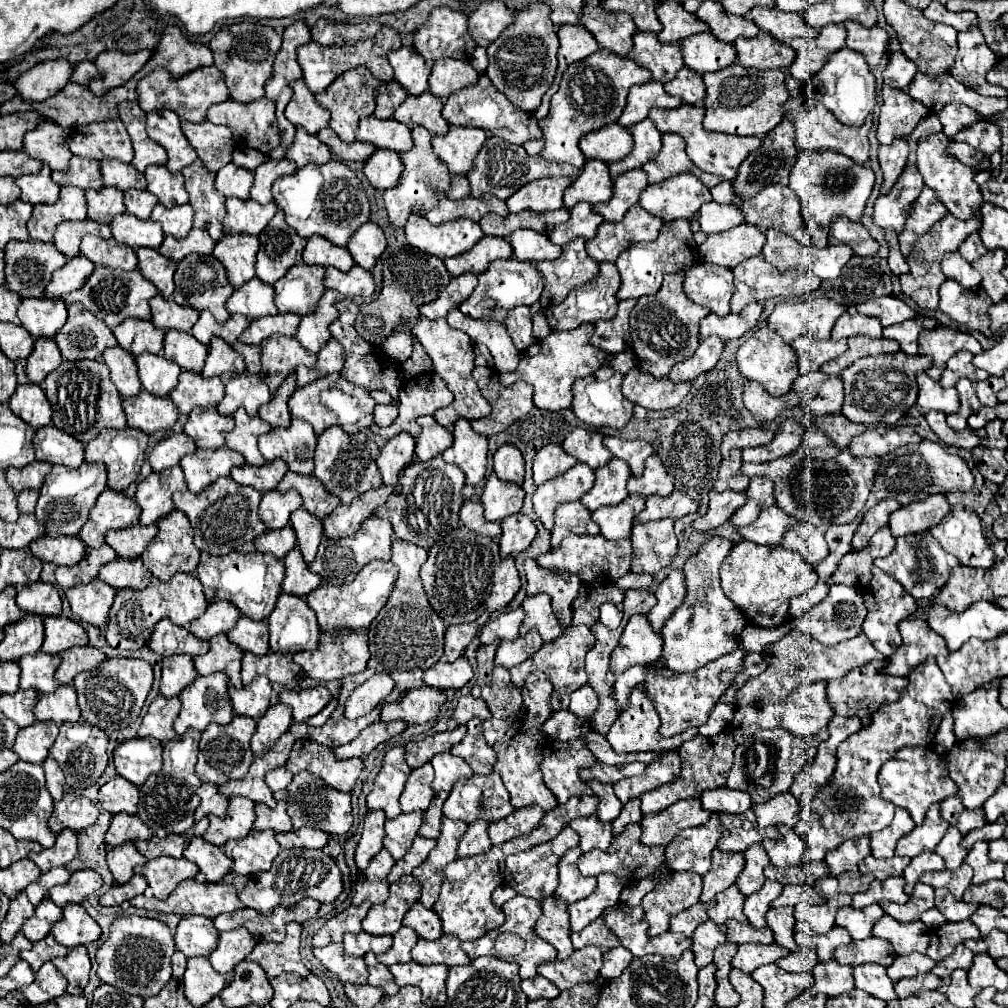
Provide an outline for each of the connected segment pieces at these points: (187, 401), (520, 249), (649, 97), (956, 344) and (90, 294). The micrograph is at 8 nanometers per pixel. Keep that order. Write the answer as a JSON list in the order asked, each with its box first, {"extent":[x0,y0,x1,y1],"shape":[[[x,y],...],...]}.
[{"extent":[171,370,223,414],"shape":[[[183,370],[179,374],[179,384],[171,390],[171,400],[179,412],[189,414],[193,408],[217,406],[223,398],[223,384],[215,378],[203,378],[199,372]]]},{"extent":[509,230,561,262],"shape":[[[515,230],[509,236],[509,244],[513,246],[515,258],[525,262],[553,260],[561,254],[561,246],[549,242],[547,236],[537,234],[535,230]]]},{"extent":[619,80,681,128],"shape":[[[651,80],[647,84],[641,84],[641,86],[633,86],[633,90],[627,96],[627,106],[625,106],[625,110],[623,110],[621,118],[619,118],[619,124],[623,128],[631,128],[633,124],[645,120],[653,106],[679,108],[681,98],[669,96],[663,90],[663,84],[659,84],[655,80]]]},{"extent":[919,326,983,380],"shape":[[[937,326],[933,330],[923,330],[919,336],[919,354],[927,354],[933,358],[933,368],[927,370],[927,374],[933,380],[939,380],[947,360],[961,350],[967,350],[971,354],[983,352],[981,344],[971,334],[955,330],[955,328]]]},{"extent":[65,266,157,328],"shape":[[[97,266],[93,274],[89,276],[87,284],[65,296],[67,304],[81,302],[89,312],[93,312],[97,318],[101,318],[109,328],[115,328],[125,318],[139,318],[139,320],[151,320],[151,306],[149,300],[157,294],[155,284],[145,280],[139,270],[125,272],[125,270],[111,270],[105,266]]]}]

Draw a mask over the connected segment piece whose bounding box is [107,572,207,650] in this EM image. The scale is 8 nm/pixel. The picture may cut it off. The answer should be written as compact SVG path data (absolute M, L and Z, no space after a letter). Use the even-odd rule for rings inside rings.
M177 572L169 582L153 582L145 590L131 590L131 588L119 590L109 612L107 642L121 650L139 650L147 646L147 638L153 632L153 626L161 618L169 618L178 626L188 626L205 610L207 610L207 600L205 600L201 582L195 578L195 574ZM127 608L131 608L129 614L121 616Z

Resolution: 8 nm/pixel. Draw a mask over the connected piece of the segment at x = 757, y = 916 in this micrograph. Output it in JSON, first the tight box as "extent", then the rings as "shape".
{"extent":[745,880,783,928],"shape":[[[767,880],[759,892],[755,892],[755,894],[745,898],[745,916],[749,918],[749,924],[753,928],[767,926],[765,914],[769,910],[769,904],[781,894],[781,890],[783,890],[781,884]]]}

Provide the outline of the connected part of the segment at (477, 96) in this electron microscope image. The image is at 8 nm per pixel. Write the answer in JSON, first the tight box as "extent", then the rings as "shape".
{"extent":[443,74,543,146],"shape":[[[485,74],[479,76],[479,82],[475,86],[451,94],[443,106],[443,116],[449,124],[475,126],[475,128],[485,130],[489,136],[499,136],[499,138],[503,138],[511,144],[519,144],[519,146],[529,140],[543,138],[537,118],[533,114],[525,114],[523,110],[517,110],[501,92],[497,92],[497,88],[489,82],[489,78]]]}

